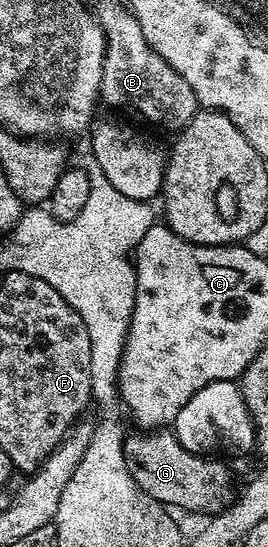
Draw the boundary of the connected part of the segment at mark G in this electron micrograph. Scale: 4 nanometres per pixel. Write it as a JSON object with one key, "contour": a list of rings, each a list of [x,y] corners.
{"contour":[[[152,429],[147,433],[140,433],[144,435],[132,435],[129,434],[127,438],[124,440],[124,456],[126,457],[126,465],[130,469],[130,473],[134,477],[134,481],[140,486],[140,490],[144,492],[144,494],[151,497],[151,499],[155,499],[157,503],[163,503],[167,505],[169,508],[177,509],[176,507],[181,507],[184,511],[208,511],[207,513],[219,513],[223,511],[226,507],[226,500],[224,498],[227,497],[228,491],[224,488],[224,483],[228,483],[232,479],[232,475],[227,471],[226,468],[223,467],[222,464],[219,463],[219,458],[216,457],[205,457],[203,455],[193,455],[190,449],[186,449],[183,445],[178,441],[178,437],[171,430],[168,429]]]}

